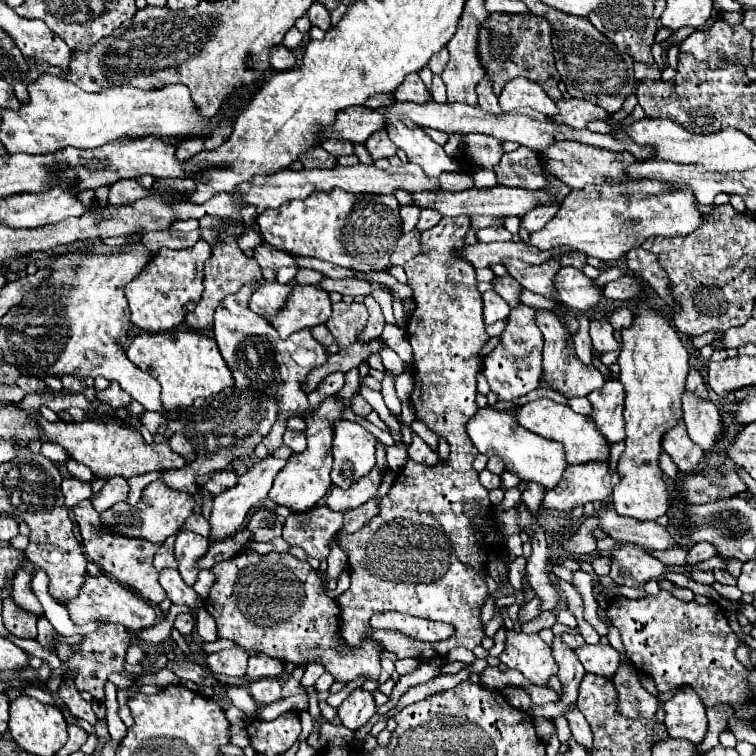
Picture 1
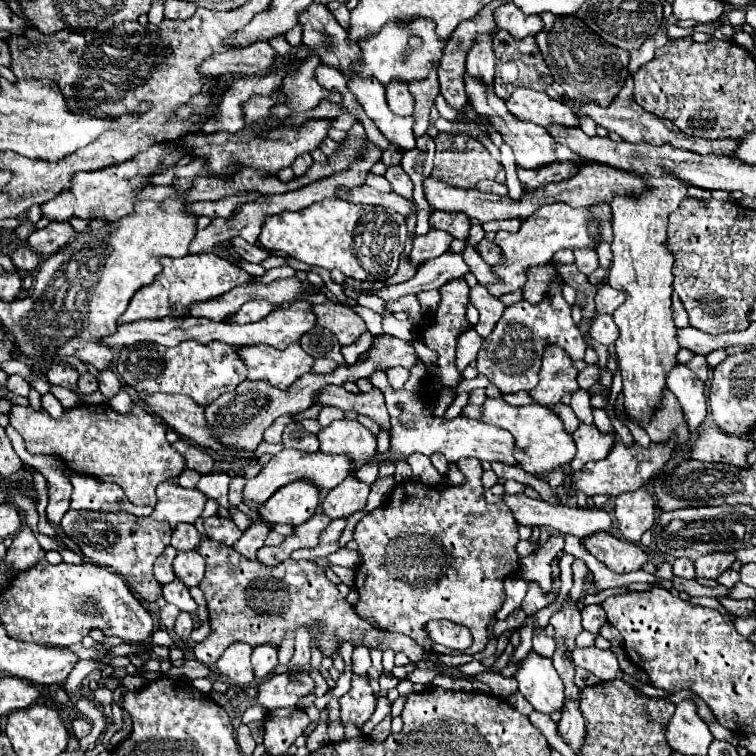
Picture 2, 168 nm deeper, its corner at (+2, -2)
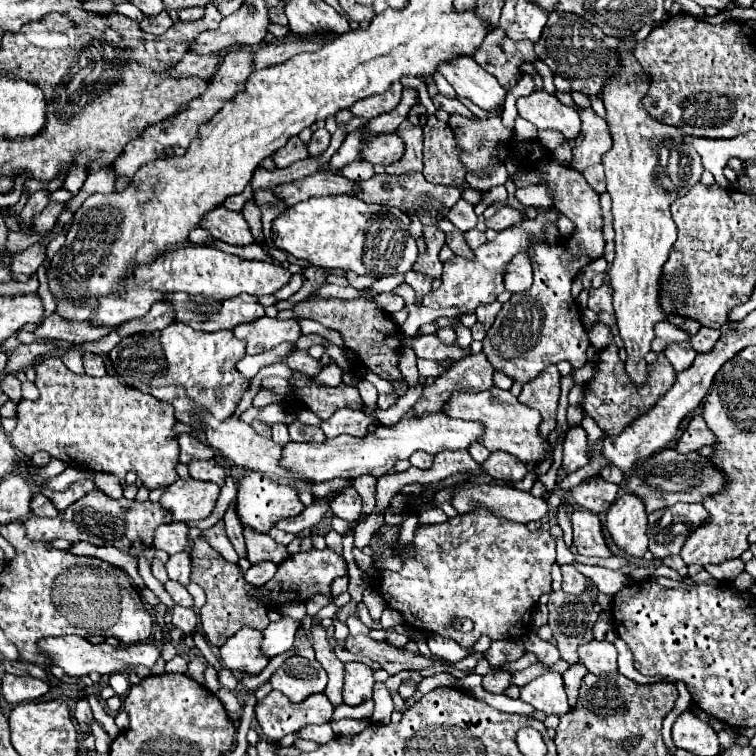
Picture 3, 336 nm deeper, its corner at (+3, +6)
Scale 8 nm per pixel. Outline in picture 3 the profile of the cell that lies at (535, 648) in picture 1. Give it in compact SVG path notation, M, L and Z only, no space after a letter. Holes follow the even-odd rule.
M545 672L543 676L523 686L521 700L531 704L539 712L545 712L547 716L549 714L563 716L571 710L567 704L565 690L563 690L563 678L557 672Z

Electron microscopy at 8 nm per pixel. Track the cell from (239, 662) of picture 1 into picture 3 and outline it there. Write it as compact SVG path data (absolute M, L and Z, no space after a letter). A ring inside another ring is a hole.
M241 628L219 648L219 652L223 666L229 670L259 674L269 664L269 658L261 654L261 632L253 628Z

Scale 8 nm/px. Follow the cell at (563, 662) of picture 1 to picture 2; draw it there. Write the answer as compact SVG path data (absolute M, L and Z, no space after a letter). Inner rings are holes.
M566 600L562 610L556 612L552 618L550 618L550 624L554 626L556 634L554 634L554 640L556 642L564 642L566 646L566 658L570 658L572 650L576 648L574 644L574 638L582 632L582 626L580 626L580 608L576 606L578 602L570 602Z

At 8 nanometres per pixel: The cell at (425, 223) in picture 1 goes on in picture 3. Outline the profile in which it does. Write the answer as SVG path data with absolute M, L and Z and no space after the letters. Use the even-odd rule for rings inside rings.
M459 200L455 206L453 206L453 210L449 210L449 214L447 214L447 218L459 228L459 230L471 230L471 228L475 228L475 224L477 224L477 214L473 212L473 204L469 204L469 202L465 202L465 200Z

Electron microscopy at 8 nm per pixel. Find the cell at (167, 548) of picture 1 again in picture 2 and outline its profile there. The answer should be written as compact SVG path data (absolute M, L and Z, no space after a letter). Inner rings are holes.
M168 546L168 548L164 550L164 554L160 554L160 556L156 558L156 562L154 562L154 576L156 576L156 580L158 580L160 584L168 584L168 582L172 582L172 580L176 578L174 570L172 570L172 560L174 560L174 556L176 556L176 550L174 550L172 546Z

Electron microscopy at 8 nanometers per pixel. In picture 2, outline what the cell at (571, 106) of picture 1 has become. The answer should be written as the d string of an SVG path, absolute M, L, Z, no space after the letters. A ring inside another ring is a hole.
M629 75L625 81L624 86L616 100L608 106L608 108L602 108L594 102L586 102L586 104L580 104L580 108L576 110L576 114L584 114L588 118L592 118L598 126L604 126L608 132L616 132L622 140L626 142L648 142L648 144L672 144L676 148L686 148L686 150L692 150L692 152L698 152L698 154L720 154L720 156L728 156L732 150L734 150L734 142L732 140L704 140L704 138L692 138L684 132L680 132L670 120L664 120L664 118L658 118L650 112L646 112L642 106L638 106L633 98L634 82L633 76Z

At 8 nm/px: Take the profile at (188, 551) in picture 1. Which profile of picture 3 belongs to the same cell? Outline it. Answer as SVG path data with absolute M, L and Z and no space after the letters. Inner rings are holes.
M179 552L179 554L171 554L167 564L165 564L165 570L169 574L169 580L175 580L183 586L187 586L191 582L191 558L189 558L189 552Z

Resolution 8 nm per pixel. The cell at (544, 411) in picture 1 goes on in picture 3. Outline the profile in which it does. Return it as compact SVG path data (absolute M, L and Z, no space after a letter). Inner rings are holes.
M493 386L477 394L457 392L443 404L443 414L447 414L449 418L479 422L483 426L483 436L477 442L483 444L489 452L503 450L517 456L525 464L537 464L539 460L545 458L545 452L551 450L551 444L543 440L539 434L541 414L533 408L523 406L509 390L501 390Z

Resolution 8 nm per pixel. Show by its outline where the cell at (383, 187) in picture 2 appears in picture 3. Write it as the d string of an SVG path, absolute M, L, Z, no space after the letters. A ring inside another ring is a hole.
M359 160L359 162L351 162L349 166L345 166L345 170L341 170L339 174L343 174L349 180L369 180L375 172L373 172L373 164Z

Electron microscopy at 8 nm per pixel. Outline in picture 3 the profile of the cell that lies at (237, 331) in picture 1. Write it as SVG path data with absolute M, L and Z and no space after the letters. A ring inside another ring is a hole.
M279 344L279 346L275 346L275 348L269 350L269 352L263 352L263 354L257 354L257 356L245 356L243 360L237 362L237 370L239 370L245 378L251 380L251 378L257 376L257 372L259 372L263 366L281 362L281 358L287 356L289 352L293 352L293 344Z

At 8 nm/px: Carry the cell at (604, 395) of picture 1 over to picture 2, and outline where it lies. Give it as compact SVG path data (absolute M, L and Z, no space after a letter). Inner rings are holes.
M580 424L578 430L574 432L578 452L570 462L570 468L580 470L586 462L598 462L606 458L616 440L618 440L616 432L600 432L596 424Z

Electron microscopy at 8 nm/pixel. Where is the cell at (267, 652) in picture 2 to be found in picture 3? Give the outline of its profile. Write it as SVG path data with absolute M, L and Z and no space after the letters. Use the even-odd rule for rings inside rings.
M281 616L281 620L271 622L263 630L263 642L261 642L263 654L273 658L273 656L279 656L279 654L285 654L287 650L291 650L293 638L295 638L295 632L299 626L301 626L301 622L297 622L289 616Z

